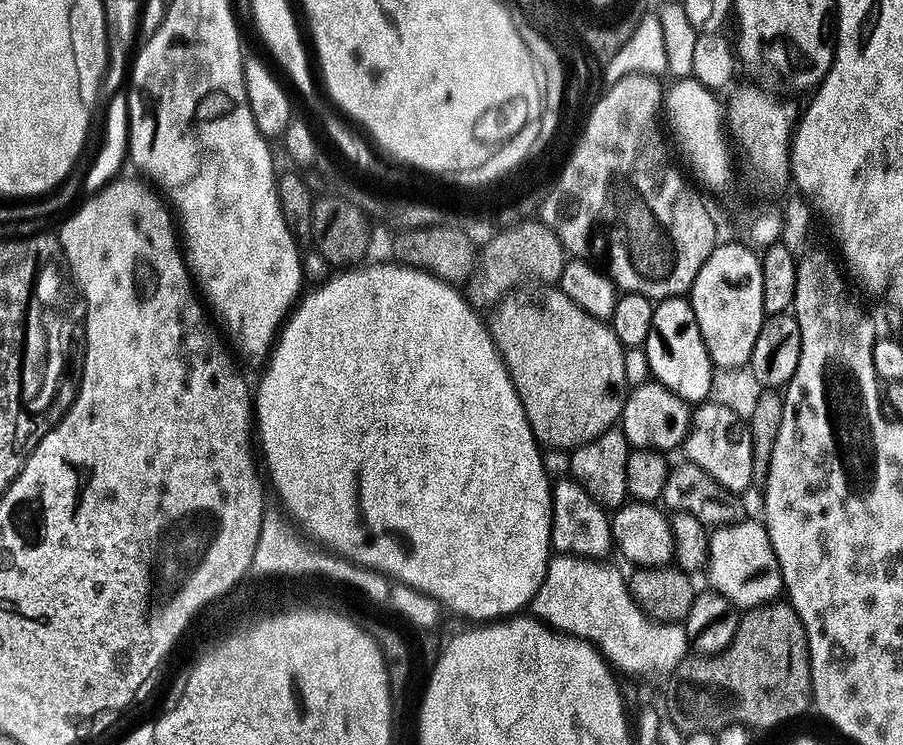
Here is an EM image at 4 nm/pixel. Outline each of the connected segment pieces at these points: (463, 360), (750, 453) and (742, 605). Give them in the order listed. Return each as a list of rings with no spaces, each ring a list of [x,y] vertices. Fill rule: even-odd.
[[[391,262],[392,264],[366,264],[345,267],[343,270],[332,274],[324,283],[317,283],[312,288],[313,292],[305,291],[301,295],[297,305],[288,314],[277,337],[272,345],[270,355],[263,365],[264,373],[260,376],[260,385],[254,388],[254,436],[258,441],[258,452],[262,457],[262,468],[266,473],[267,483],[280,495],[283,511],[290,517],[291,523],[309,541],[315,542],[319,547],[337,555],[345,560],[363,564],[366,568],[373,568],[375,572],[382,572],[393,581],[406,587],[416,588],[433,596],[441,606],[460,616],[469,616],[472,622],[492,622],[497,618],[508,618],[519,608],[527,609],[531,605],[536,592],[542,586],[542,578],[548,569],[550,549],[552,548],[552,484],[548,480],[548,472],[544,469],[544,460],[540,457],[541,445],[536,443],[536,436],[532,432],[530,422],[526,418],[526,410],[518,398],[518,390],[514,388],[514,382],[508,376],[508,367],[500,357],[496,343],[492,340],[492,333],[488,331],[488,325],[482,319],[475,307],[466,299],[465,293],[459,287],[453,286],[446,280],[439,280],[420,268],[409,268],[407,264]]]
[[[704,402],[692,413],[692,427],[682,445],[683,459],[687,463],[702,466],[714,482],[729,488],[731,492],[744,494],[753,487],[754,442],[745,417],[739,416],[726,406]]]
[[[741,518],[733,524],[717,527],[709,535],[707,574],[712,583],[709,585],[740,610],[773,603],[779,597],[776,595],[784,592],[784,579],[774,554],[774,546],[770,546],[768,531],[759,519]]]

